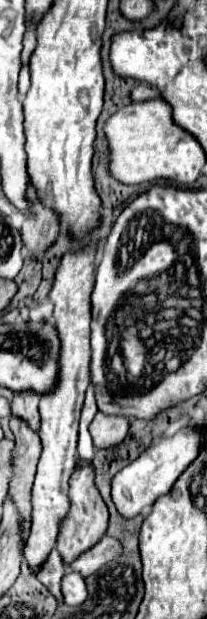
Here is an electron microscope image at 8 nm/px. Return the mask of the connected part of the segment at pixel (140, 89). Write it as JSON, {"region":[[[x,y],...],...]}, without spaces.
{"region":[[[138,84],[133,87],[130,98],[134,101],[144,101],[152,98],[158,98],[158,91],[154,87],[146,84]]]}

